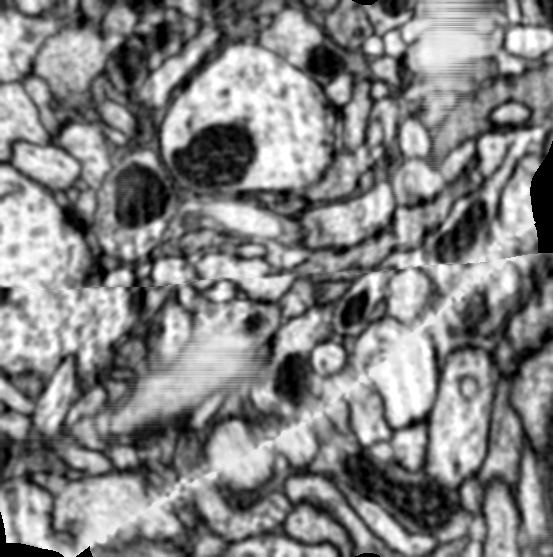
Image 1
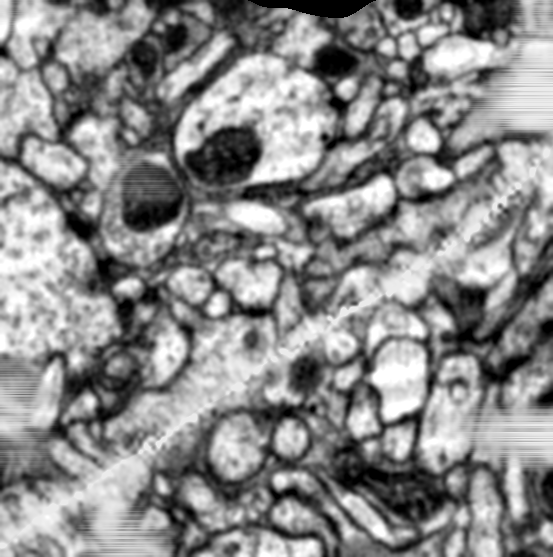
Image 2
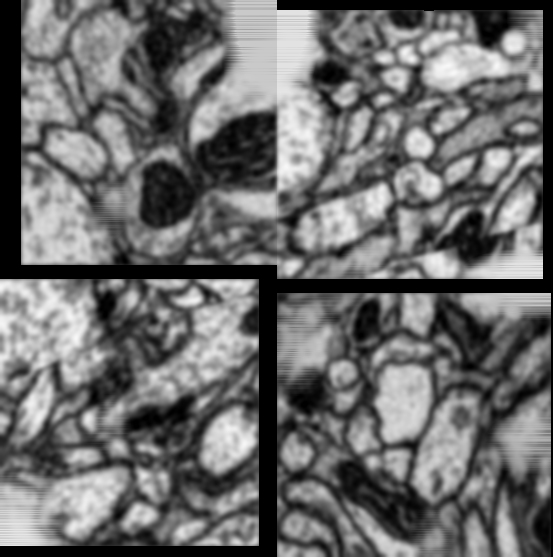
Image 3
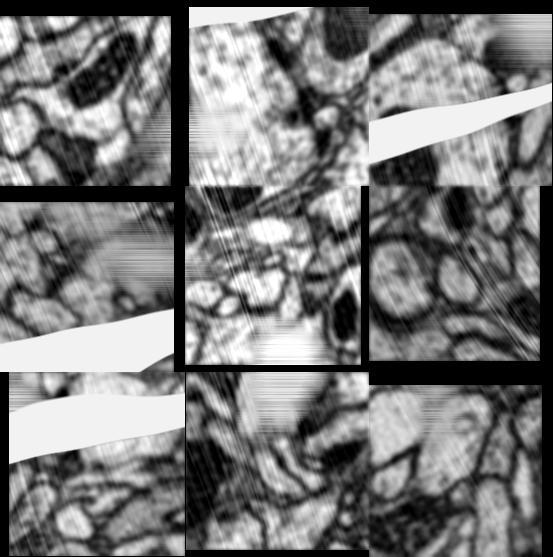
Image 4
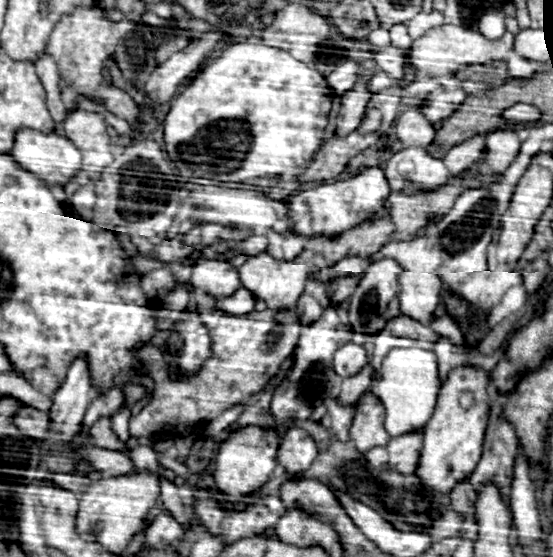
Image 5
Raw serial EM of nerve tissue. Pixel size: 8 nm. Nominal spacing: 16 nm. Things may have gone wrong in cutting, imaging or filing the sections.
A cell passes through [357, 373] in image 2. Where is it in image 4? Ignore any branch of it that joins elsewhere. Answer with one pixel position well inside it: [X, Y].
[498, 220]

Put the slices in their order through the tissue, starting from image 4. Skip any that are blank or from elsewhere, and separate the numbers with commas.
4, 2, 1, 5, 3

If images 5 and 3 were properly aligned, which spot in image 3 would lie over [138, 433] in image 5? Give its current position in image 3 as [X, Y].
[109, 425]

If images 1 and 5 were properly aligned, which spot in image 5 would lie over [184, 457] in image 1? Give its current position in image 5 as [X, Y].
[198, 455]

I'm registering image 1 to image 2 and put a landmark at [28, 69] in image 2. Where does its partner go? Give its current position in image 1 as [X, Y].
[9, 82]

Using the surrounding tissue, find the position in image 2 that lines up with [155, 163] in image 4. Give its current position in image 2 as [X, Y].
[537, 293]

